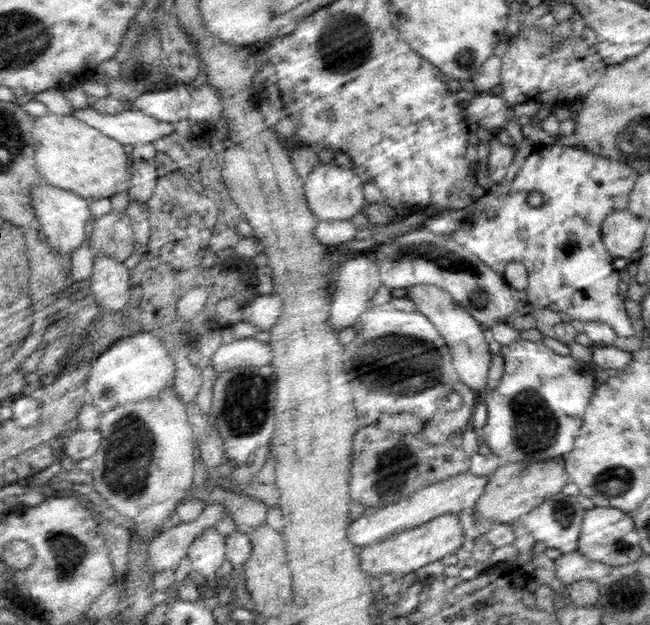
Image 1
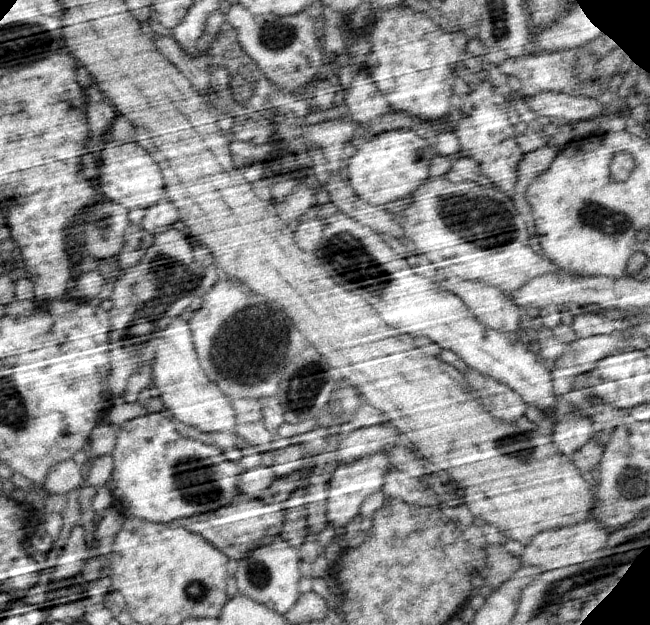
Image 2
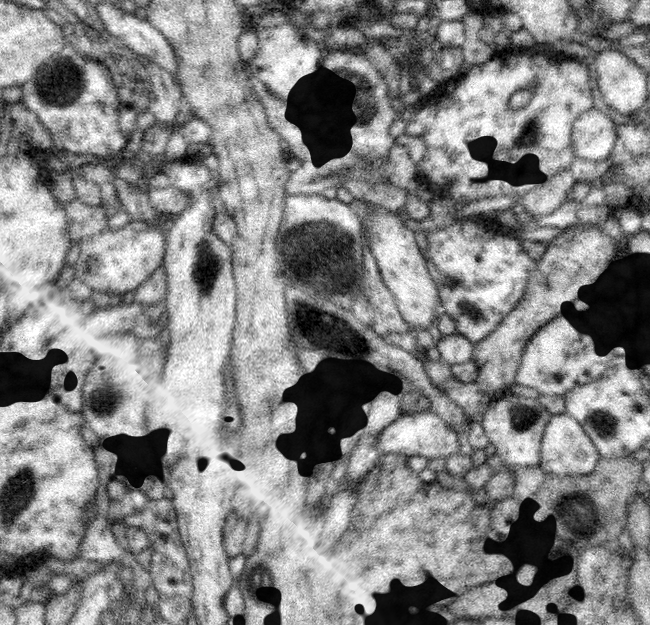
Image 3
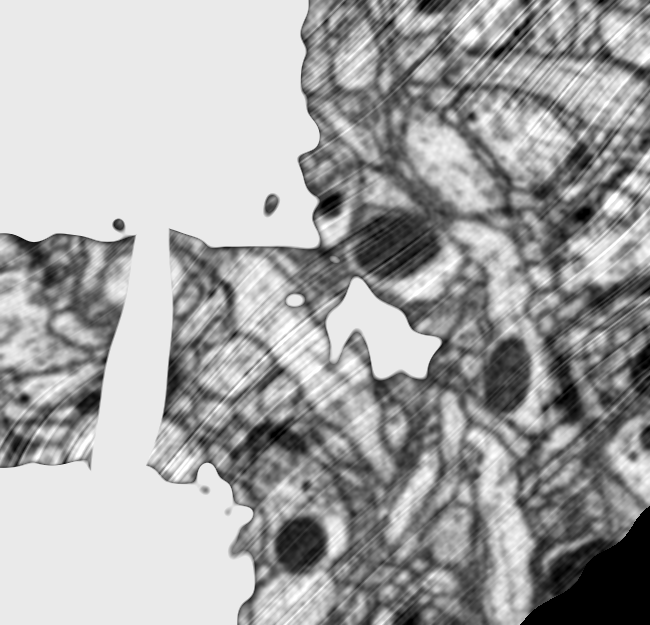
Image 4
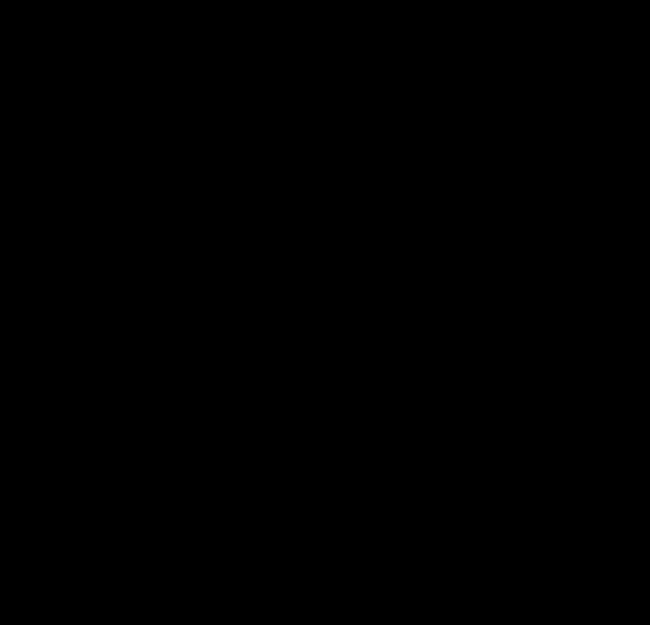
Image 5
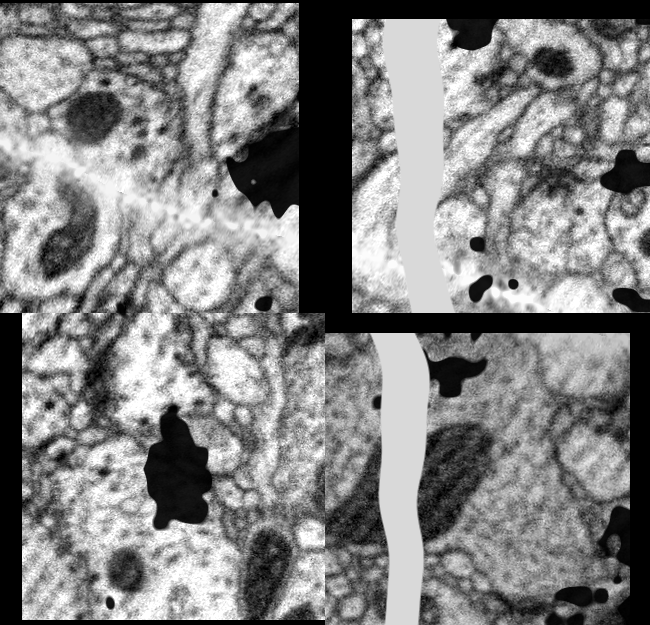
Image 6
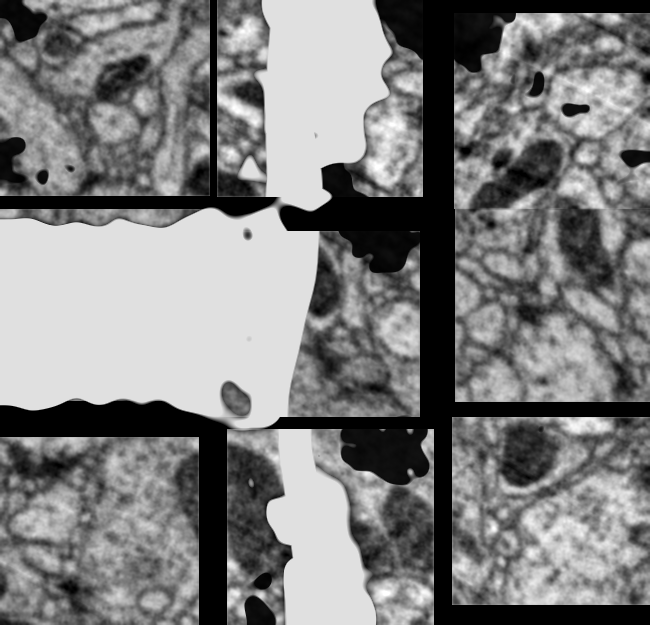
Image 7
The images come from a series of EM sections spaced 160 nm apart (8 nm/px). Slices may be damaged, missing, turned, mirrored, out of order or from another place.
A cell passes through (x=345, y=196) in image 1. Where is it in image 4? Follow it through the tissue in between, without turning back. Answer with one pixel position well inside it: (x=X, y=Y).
(x=491, y=466)

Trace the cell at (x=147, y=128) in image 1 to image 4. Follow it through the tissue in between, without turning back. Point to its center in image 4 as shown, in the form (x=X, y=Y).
(x=405, y=510)

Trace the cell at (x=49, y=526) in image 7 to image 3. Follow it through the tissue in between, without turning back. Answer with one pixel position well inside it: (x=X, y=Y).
(x=426, y=434)

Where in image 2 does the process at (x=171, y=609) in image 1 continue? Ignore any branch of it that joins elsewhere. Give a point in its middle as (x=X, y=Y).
(x=581, y=355)

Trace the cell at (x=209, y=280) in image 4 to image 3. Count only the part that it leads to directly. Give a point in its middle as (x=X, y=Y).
(x=145, y=322)

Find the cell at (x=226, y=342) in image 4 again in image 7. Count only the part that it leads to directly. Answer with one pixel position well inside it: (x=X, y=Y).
(x=405, y=329)

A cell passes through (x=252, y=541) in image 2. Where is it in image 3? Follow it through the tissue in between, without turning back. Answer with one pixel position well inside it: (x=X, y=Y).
(x=581, y=255)

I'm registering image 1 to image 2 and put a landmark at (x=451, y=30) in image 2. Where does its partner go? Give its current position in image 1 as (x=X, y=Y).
(x=10, y=327)

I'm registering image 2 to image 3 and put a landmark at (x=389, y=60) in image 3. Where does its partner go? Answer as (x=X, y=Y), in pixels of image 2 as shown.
(x=52, y=239)

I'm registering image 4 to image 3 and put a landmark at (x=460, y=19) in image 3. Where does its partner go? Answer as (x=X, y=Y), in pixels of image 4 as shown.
(x=630, y=358)

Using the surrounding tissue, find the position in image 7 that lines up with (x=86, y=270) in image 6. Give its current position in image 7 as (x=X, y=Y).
(x=579, y=292)

